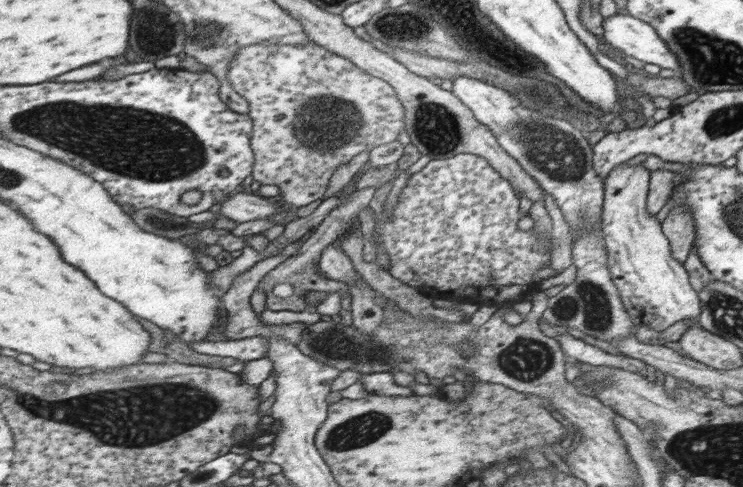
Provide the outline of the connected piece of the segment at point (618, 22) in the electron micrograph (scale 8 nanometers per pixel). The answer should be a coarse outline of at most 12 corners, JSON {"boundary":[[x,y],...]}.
{"boundary":[[630,15],[603,20],[612,48],[670,68],[679,62],[653,26]]}

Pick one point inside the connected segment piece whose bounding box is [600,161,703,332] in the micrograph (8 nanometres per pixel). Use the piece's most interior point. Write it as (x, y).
(653, 285)

